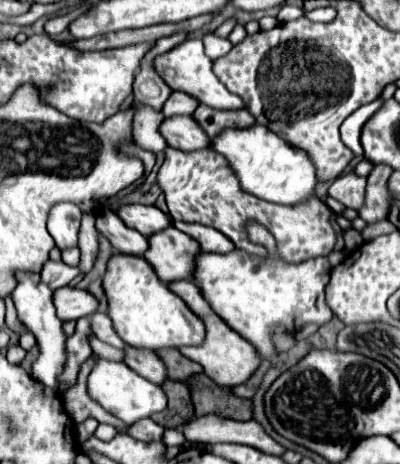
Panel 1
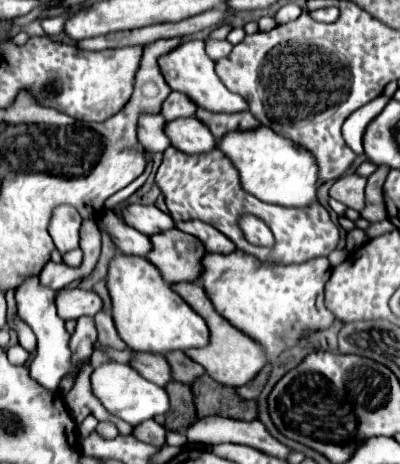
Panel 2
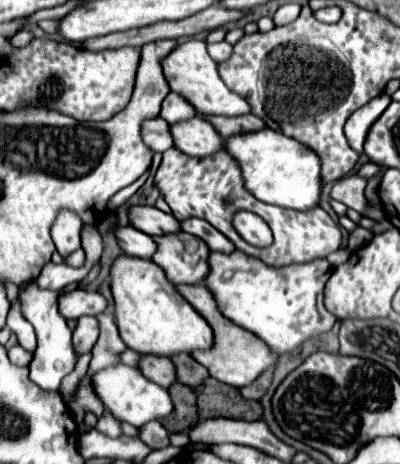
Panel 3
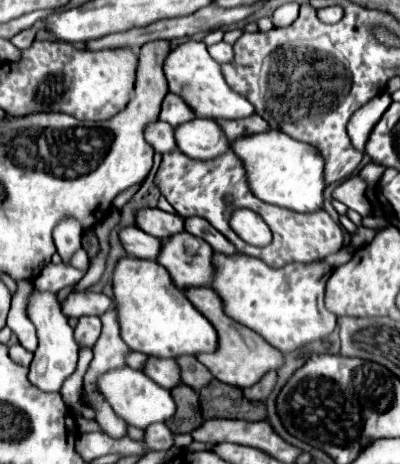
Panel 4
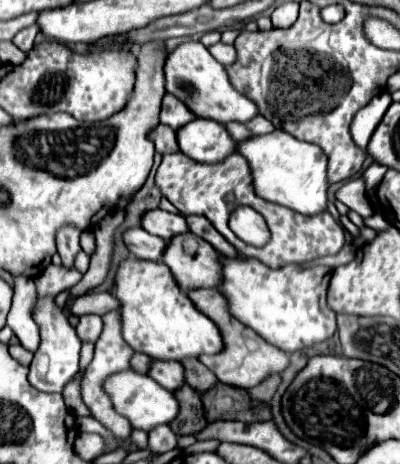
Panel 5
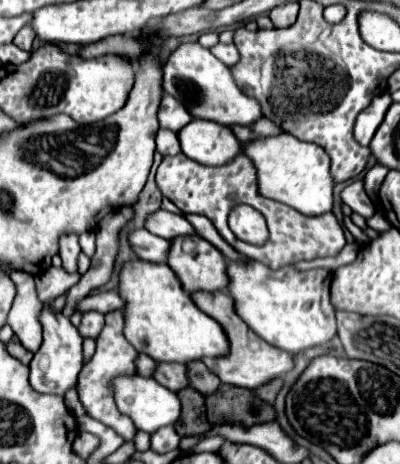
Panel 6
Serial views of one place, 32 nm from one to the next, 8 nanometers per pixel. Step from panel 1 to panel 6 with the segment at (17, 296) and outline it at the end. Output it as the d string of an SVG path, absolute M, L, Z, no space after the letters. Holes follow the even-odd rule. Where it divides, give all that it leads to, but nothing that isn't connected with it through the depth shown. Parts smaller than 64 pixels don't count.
M48 304L42 310L40 316L42 330L44 330L44 342L40 350L34 354L34 360L30 362L30 386L40 392L40 394L60 394L64 396L72 386L76 386L78 372L82 370L84 364L84 350L82 342L84 338L80 336L78 328L64 318L62 314L54 314L48 310Z

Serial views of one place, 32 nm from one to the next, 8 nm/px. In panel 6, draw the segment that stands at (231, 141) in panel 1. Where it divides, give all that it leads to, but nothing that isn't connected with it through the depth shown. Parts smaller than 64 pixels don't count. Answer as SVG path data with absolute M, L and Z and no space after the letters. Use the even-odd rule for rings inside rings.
M290 134L260 138L244 146L258 170L258 188L260 194L276 202L288 204L306 216L320 216L332 212L334 208L334 178L330 174L330 160L324 148L292 138Z

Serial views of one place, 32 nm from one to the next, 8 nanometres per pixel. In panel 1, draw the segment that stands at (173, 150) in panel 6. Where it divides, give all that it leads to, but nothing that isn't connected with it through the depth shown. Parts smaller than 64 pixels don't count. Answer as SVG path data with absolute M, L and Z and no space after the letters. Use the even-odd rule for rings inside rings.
M142 106L134 116L134 140L140 148L148 152L164 152L166 140L160 134L160 124L164 122L164 114L156 112L148 106Z

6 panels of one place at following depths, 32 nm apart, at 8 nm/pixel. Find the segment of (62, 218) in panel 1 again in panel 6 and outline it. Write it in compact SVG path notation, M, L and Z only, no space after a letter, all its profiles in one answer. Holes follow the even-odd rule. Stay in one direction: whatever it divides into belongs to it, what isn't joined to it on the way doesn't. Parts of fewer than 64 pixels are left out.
M66 234L60 238L60 258L62 258L62 268L68 274L78 272L78 254L80 254L80 244L76 234Z

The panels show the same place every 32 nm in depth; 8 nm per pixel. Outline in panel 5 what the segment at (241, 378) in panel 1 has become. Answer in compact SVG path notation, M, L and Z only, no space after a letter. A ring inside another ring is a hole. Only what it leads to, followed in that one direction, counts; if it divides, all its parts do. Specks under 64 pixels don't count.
M196 290L196 292L190 292L188 296L196 304L196 308L200 308L200 312L204 312L208 318L212 318L218 324L218 328L224 336L224 352L214 354L214 356L200 356L200 360L206 364L206 368L210 368L220 382L248 390L248 388L254 388L256 384L264 382L266 376L282 374L290 366L290 358L286 352L268 344L266 340L262 340L254 330L244 326L238 318L234 318L230 314L228 298L220 290Z

